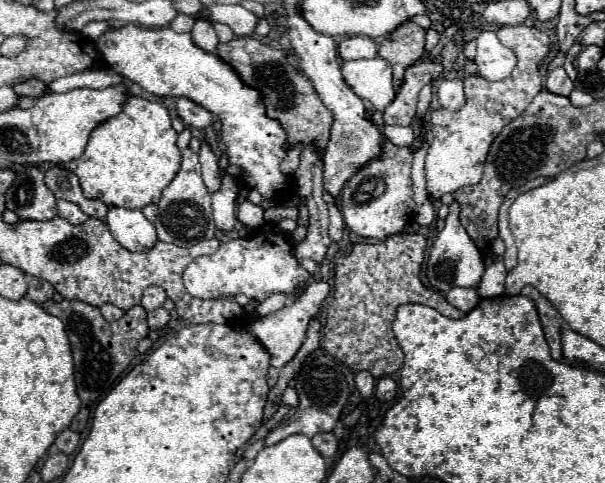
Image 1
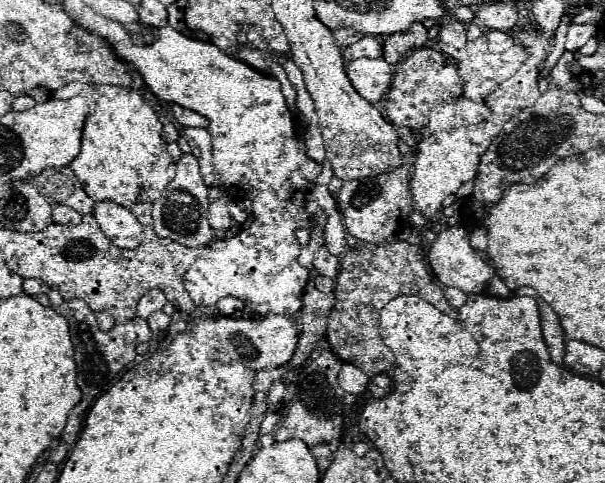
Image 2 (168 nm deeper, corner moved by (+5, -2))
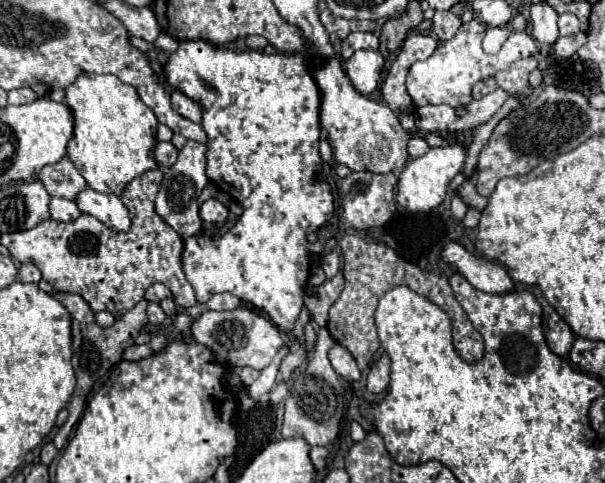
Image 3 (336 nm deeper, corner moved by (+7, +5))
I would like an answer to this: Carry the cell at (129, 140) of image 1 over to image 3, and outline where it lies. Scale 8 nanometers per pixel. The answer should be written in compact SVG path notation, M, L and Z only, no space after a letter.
M79 75L69 87L65 87L65 105L73 115L73 137L67 143L67 155L91 189L119 195L123 187L137 175L157 167L153 157L153 147L157 143L157 119L153 111L139 99L135 87L125 85L115 75Z

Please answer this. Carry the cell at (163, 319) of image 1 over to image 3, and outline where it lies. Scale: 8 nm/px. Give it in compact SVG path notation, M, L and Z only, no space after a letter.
M151 303L147 307L147 315L149 315L149 323L153 323L153 325L161 325L165 321L165 313L157 303Z

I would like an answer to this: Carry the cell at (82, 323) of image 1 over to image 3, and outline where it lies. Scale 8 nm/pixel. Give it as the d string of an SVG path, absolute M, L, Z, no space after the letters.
M53 291L53 297L55 297L59 303L63 303L63 305L67 307L67 311L71 313L71 317L73 317L73 325L71 325L71 331L73 331L73 369L75 369L75 377L77 377L77 387L75 387L73 399L71 399L71 403L69 403L69 407L67 407L67 409L69 409L69 419L67 419L65 425L59 427L59 431L57 431L55 439L53 439L55 447L61 449L61 447L67 443L71 429L73 429L73 427L77 425L77 421L81 419L81 415L83 415L83 411L85 411L87 397L89 397L93 385L95 385L99 379L103 379L115 363L121 361L123 351L125 351L129 345L135 343L135 337L139 335L139 329L147 323L147 313L145 313L145 311L147 311L149 301L147 301L147 299L141 299L131 311L127 311L123 317L119 317L111 327L103 329L103 327L99 327L99 325L95 323L95 313L91 311L89 303L87 303L81 295L77 295L77 293Z

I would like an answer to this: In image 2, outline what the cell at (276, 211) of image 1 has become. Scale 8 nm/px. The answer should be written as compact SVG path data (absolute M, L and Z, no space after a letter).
M327 160L322 164L322 170L319 172L319 176L313 180L313 184L308 188L305 200L313 200L313 202L317 202L327 214L333 214L335 212L335 200L329 196L329 192L327 192L327 184L329 184L329 180L331 180L331 170L329 170L329 166L327 166Z

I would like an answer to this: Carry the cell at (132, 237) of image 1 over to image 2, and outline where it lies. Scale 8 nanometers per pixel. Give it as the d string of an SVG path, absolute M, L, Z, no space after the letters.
M97 202L93 212L97 226L119 248L137 248L141 244L143 228L133 212L115 202Z

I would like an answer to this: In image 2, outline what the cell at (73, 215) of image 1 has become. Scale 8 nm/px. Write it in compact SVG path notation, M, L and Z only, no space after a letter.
M55 204L53 206L53 222L57 222L57 224L79 224L81 214L75 212L73 208L65 206L65 204Z

